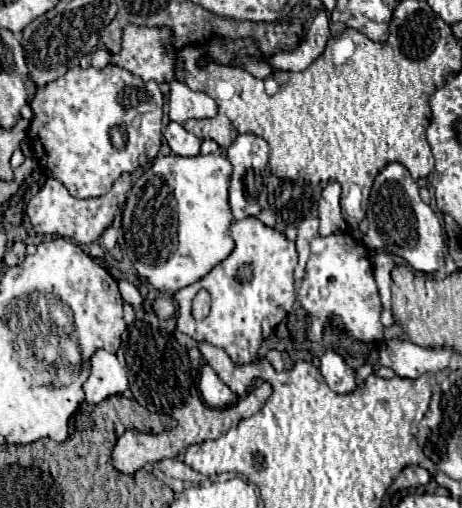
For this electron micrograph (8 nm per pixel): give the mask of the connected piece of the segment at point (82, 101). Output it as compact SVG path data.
M116 65L104 69L74 67L30 99L34 117L28 139L46 175L56 177L72 197L102 197L122 173L134 173L158 155L162 105L164 97L154 81L144 83Z

